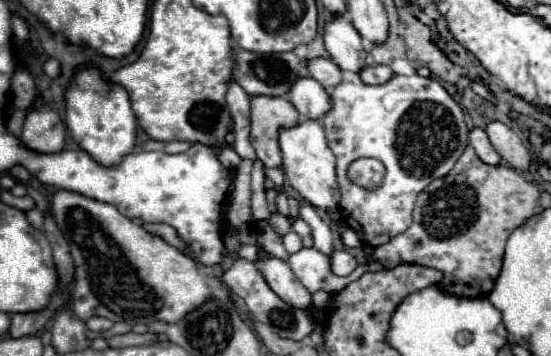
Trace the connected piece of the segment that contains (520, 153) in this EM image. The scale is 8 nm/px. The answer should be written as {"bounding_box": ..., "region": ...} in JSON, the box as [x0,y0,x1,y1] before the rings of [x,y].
{"bounding_box":[486,121,530,171],"region":[[[494,121],[486,127],[486,133],[498,151],[498,155],[514,169],[518,171],[528,171],[530,167],[530,151],[522,143],[522,139],[504,123]]]}

